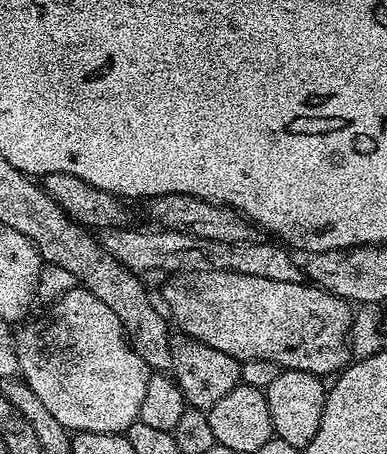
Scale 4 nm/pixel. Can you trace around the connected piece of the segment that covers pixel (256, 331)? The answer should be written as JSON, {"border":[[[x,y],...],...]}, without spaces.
{"border":[[[198,270],[177,273],[167,279],[164,301],[172,311],[171,320],[180,324],[179,332],[183,336],[198,339],[206,343],[206,347],[215,347],[241,363],[250,359],[266,359],[280,366],[281,370],[306,371],[321,379],[327,378],[327,373],[335,374],[349,364],[348,336],[354,309],[349,302],[325,289],[304,281],[274,283],[274,279],[260,279],[232,270]]]}

